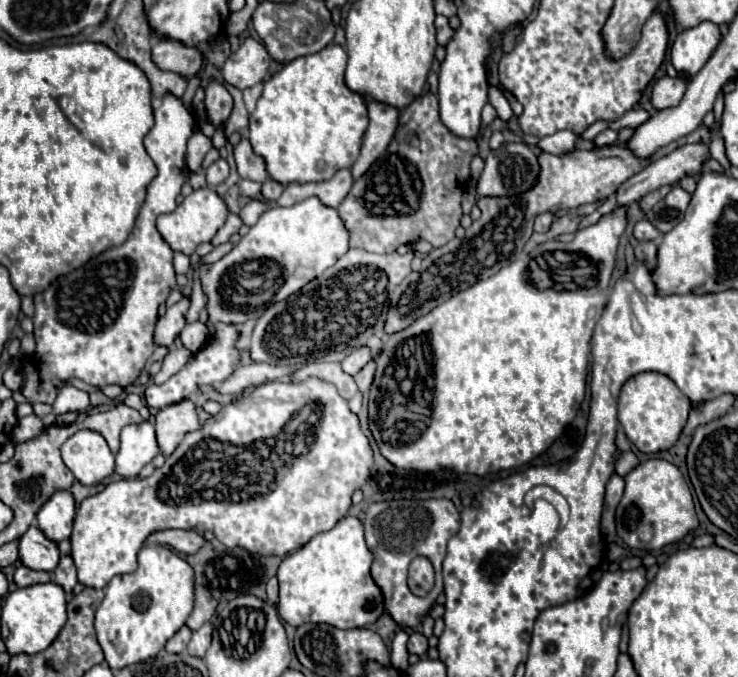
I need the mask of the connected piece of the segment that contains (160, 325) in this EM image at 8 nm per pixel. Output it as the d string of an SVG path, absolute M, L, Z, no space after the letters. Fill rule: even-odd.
M184 295L176 305L172 305L164 317L158 319L156 323L156 343L164 345L164 347L172 347L176 335L180 335L180 331L186 325L186 313L190 307L190 295Z

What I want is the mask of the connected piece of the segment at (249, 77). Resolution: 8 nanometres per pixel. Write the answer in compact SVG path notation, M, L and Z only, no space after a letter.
M248 37L224 63L222 67L222 77L226 83L238 87L238 89L248 89L254 87L256 83L262 83L266 73L268 73L268 65L270 65L270 55L266 51L266 47Z

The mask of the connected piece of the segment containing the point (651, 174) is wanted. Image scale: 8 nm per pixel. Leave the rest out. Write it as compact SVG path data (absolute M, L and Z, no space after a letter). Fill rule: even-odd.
M708 143L678 147L670 155L652 161L646 169L642 169L640 173L632 175L626 183L622 183L616 191L616 205L626 207L662 185L674 185L684 175L694 175L704 171L706 157L710 157Z

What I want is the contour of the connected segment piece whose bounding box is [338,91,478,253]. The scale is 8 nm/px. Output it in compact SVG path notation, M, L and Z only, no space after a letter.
M424 93L416 97L408 107L402 109L400 125L390 147L378 157L372 167L354 181L350 193L340 203L338 213L348 225L352 247L366 249L370 253L394 253L400 245L410 245L418 239L426 239L432 247L442 247L454 239L454 231L460 227L460 199L464 193L466 179L470 177L470 161L478 153L476 139L462 139L452 135L438 115L438 97L434 93Z

